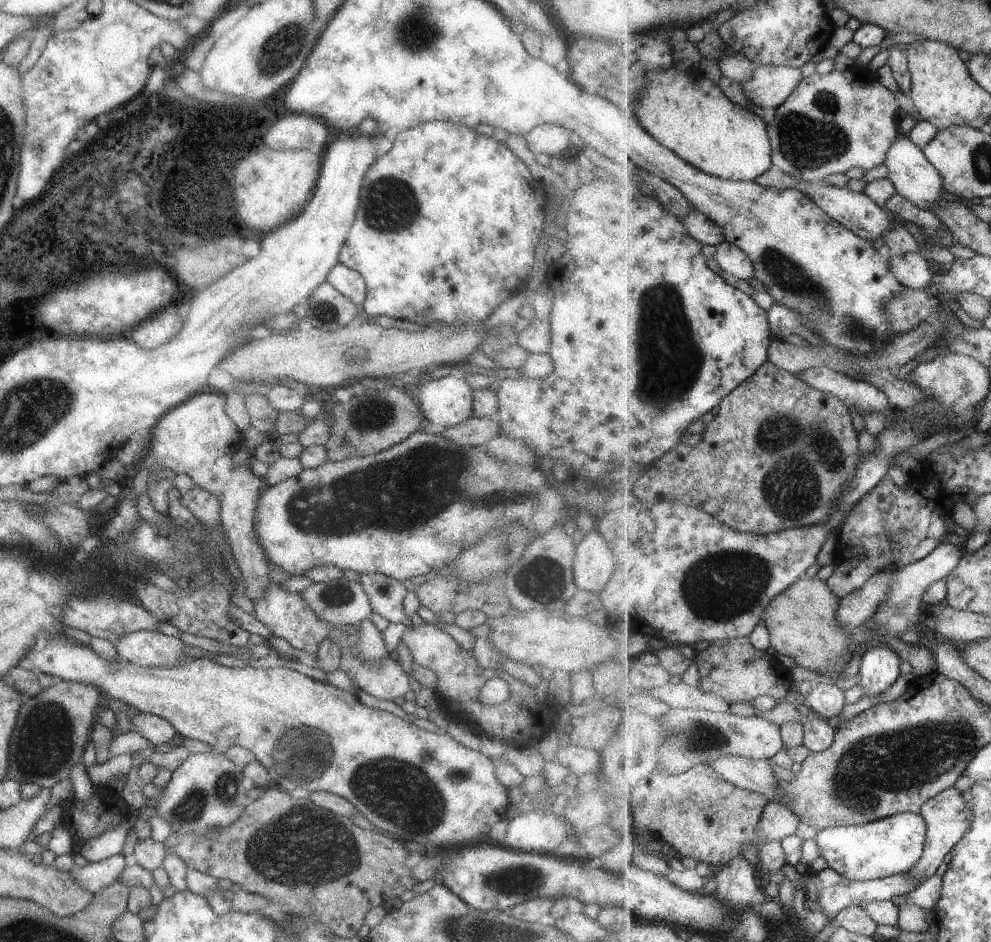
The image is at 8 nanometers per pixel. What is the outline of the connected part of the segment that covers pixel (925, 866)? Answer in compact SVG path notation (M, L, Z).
M950 788L932 798L923 805L923 818L926 819L928 826L926 848L924 850L922 860L912 870L912 873L920 880L924 881L937 872L937 868L943 864L943 860L947 858L947 854L963 840L963 837L970 832L972 823L974 822L974 810L966 801L964 794L959 792L957 788Z

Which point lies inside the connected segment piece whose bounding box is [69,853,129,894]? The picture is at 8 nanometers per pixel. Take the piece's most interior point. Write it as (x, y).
(91, 877)

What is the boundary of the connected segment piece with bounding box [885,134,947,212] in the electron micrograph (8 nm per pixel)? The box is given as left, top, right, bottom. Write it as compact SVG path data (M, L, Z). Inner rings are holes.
M900 134L893 141L888 150L885 165L888 169L888 179L894 185L895 191L902 194L907 200L933 212L939 203L945 201L943 192L947 190L944 187L941 173L931 164L922 149L909 138L909 135Z

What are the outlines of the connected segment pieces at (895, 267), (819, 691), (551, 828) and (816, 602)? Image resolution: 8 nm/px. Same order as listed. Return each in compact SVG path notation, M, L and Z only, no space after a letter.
M919 252L890 255L891 272L903 286L924 289L934 279L933 270L927 259Z
M823 683L815 685L813 690L804 696L803 702L817 716L825 717L831 721L840 716L847 703L843 690L834 684L826 685Z
M521 813L507 822L499 845L528 853L552 853L567 836L567 822L553 814Z
M806 576L799 579L771 600L765 609L762 624L769 629L772 648L791 657L797 666L815 670L836 680L843 669L837 666L841 656L849 650L855 653L856 646L851 640L851 633L840 626L835 616L840 600L826 581Z

